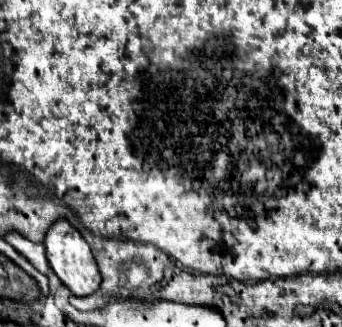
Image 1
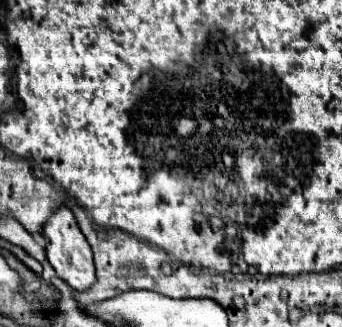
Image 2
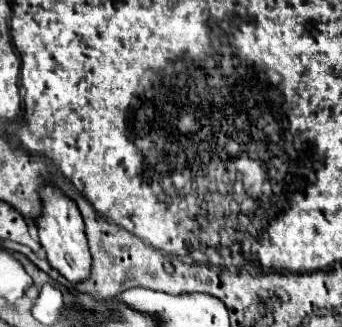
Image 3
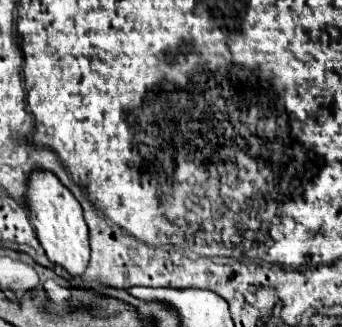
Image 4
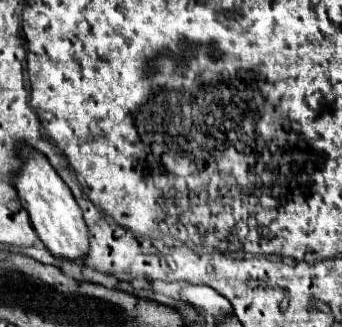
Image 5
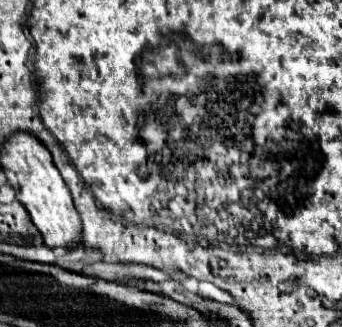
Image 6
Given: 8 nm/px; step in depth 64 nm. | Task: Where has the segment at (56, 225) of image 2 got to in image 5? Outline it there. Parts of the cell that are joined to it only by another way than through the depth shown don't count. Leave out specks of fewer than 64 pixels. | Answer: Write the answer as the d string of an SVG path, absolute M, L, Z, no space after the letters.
M22 148L24 168L20 176L16 176L16 190L22 206L28 210L34 230L38 232L42 244L50 250L52 256L70 260L72 264L84 264L88 254L88 228L82 218L82 210L76 204L70 188L60 180L56 170L40 156L40 152L32 152L32 148Z

